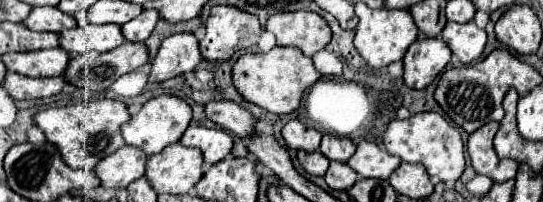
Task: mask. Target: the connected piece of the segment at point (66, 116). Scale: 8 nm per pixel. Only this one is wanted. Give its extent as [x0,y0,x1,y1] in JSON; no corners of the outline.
[35,99,131,169]

